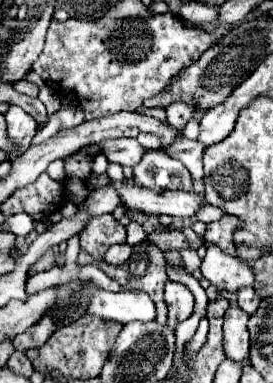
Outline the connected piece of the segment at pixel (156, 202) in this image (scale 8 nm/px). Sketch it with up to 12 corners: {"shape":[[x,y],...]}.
{"shape":[[126,183],[114,185],[122,203],[148,215],[192,217],[202,193],[154,193]]}

